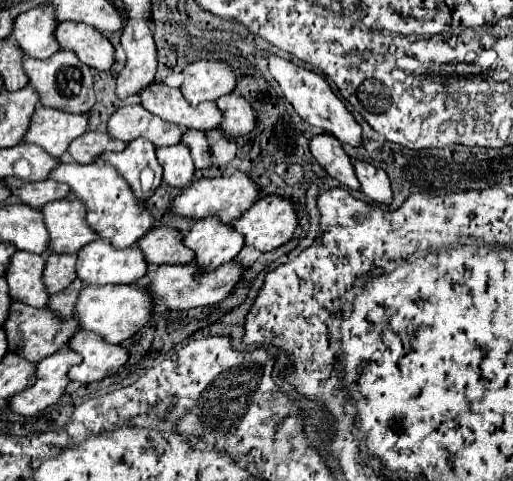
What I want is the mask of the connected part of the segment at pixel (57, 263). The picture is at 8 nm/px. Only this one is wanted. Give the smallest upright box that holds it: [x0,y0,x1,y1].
[44,253,76,295]

